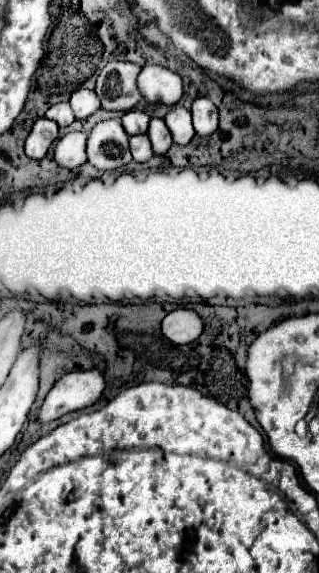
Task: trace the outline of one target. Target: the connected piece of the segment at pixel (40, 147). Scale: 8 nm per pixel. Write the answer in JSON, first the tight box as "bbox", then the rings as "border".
{"bbox":[25,119,59,159],"border":[[[37,119],[27,141],[25,141],[25,153],[31,159],[43,159],[51,147],[51,143],[57,139],[59,125],[51,119]]]}

